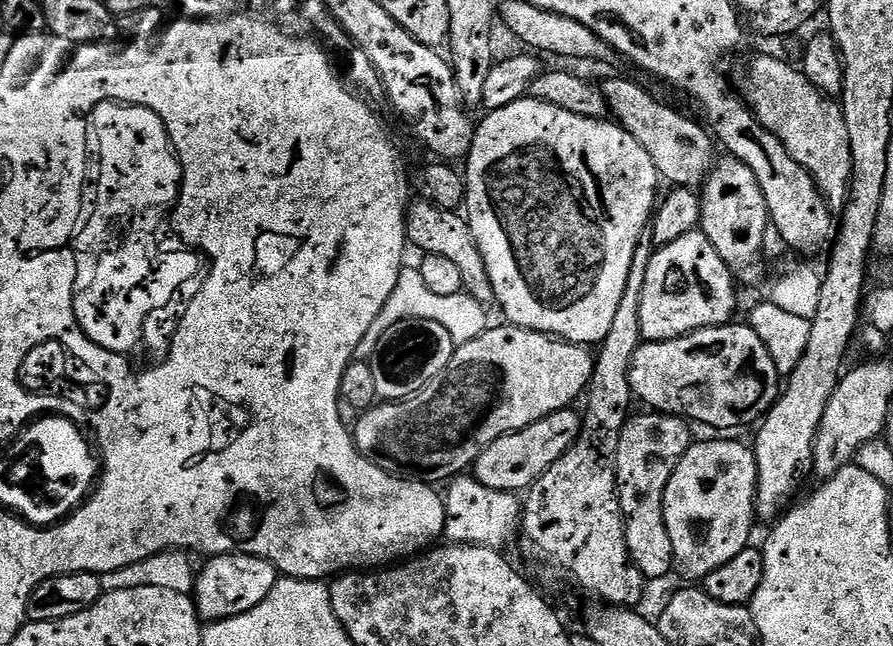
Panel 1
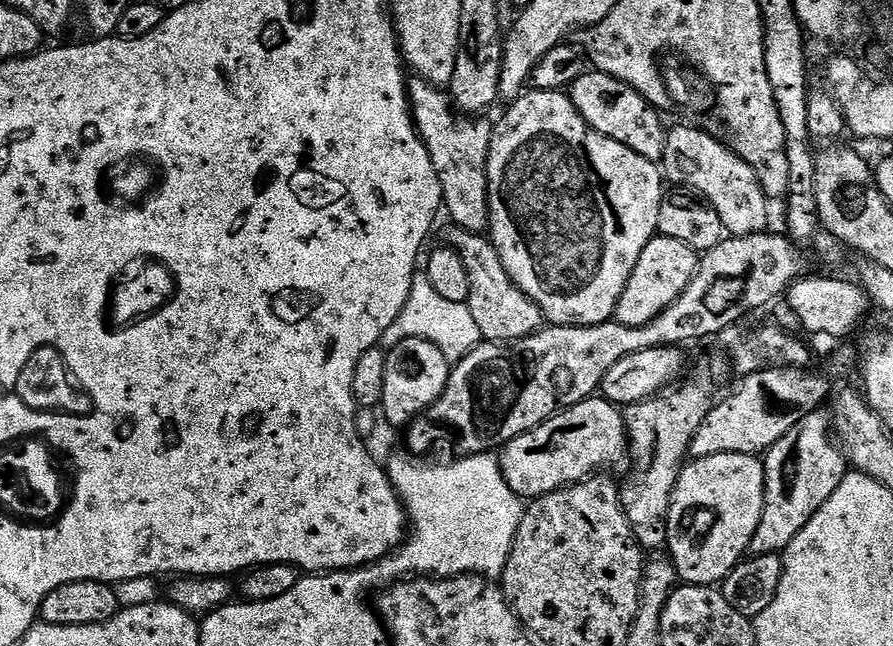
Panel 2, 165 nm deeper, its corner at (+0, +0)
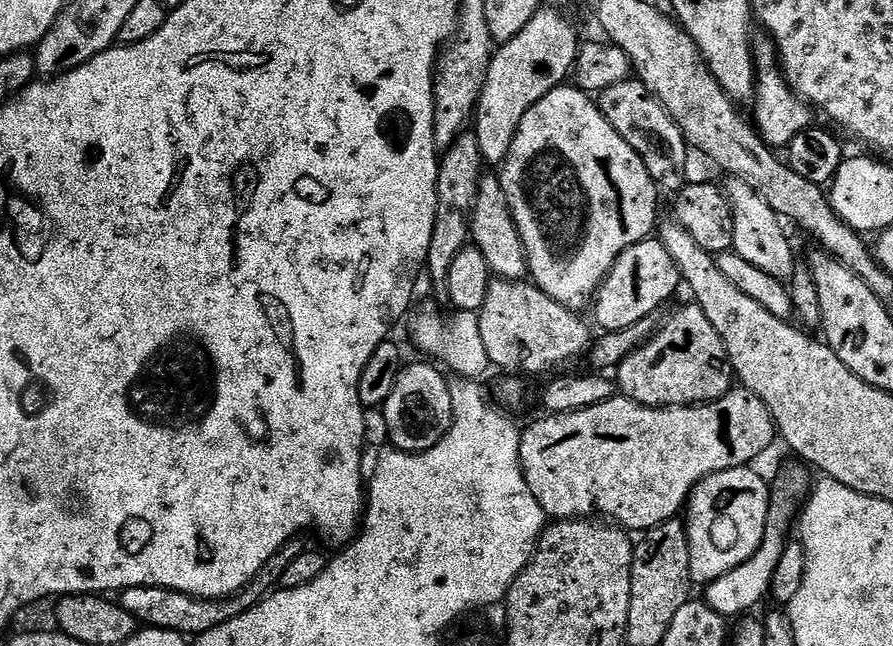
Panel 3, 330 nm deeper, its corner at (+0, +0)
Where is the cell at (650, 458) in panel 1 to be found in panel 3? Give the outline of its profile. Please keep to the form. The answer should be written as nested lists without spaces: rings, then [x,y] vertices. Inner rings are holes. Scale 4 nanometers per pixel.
[[[688,302],[615,369],[619,391],[643,408],[687,408],[708,404],[732,391],[734,373],[718,330],[695,302]]]

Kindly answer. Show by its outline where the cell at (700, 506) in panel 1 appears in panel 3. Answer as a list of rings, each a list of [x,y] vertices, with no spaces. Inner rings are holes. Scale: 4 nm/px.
[[[727,468],[710,474],[689,496],[686,527],[693,585],[707,586],[710,581],[722,578],[722,574],[730,574],[734,566],[742,566],[762,546],[772,494],[769,481],[764,481],[754,469]]]

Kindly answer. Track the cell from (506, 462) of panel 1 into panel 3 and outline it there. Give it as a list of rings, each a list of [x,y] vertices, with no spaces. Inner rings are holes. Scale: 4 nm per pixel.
[[[743,386],[733,387],[722,398],[711,400],[708,404],[697,404],[687,408],[643,408],[623,394],[617,394],[611,400],[590,406],[588,409],[579,409],[576,412],[544,414],[541,420],[536,420],[527,429],[520,433],[520,465],[526,478],[526,486],[530,486],[530,494],[538,498],[538,506],[542,506],[545,517],[557,520],[578,520],[581,518],[596,518],[601,512],[609,516],[609,521],[615,522],[625,530],[636,534],[643,534],[650,528],[656,528],[662,522],[679,517],[682,509],[687,505],[688,498],[693,490],[702,483],[710,474],[721,472],[727,468],[743,468],[751,465],[772,444],[772,436],[777,435],[776,426],[772,423],[770,410],[758,397]]]

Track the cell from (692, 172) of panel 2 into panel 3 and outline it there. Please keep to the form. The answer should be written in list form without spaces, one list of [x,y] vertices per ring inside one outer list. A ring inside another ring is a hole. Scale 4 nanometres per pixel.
[[[729,179],[727,181],[726,195],[732,206],[734,236],[732,247],[750,266],[762,270],[770,278],[781,282],[788,282],[792,279],[792,271],[798,263],[798,257],[792,253],[792,244],[788,241],[788,236],[784,233],[785,225],[776,211],[765,202],[746,182],[738,182]]]

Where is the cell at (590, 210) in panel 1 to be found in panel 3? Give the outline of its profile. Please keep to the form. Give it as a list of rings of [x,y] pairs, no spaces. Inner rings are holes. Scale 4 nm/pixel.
[[[561,86],[550,90],[550,94],[546,94],[546,98],[542,98],[542,102],[538,102],[534,106],[530,106],[530,110],[526,110],[526,114],[522,118],[522,126],[518,126],[518,134],[514,134],[510,154],[506,154],[504,159],[499,178],[502,182],[502,190],[506,190],[506,202],[510,202],[510,210],[514,222],[518,226],[518,234],[522,234],[522,246],[526,250],[531,283],[543,290],[550,298],[554,298],[554,302],[573,310],[584,310],[587,304],[589,307],[590,301],[595,297],[606,274],[610,274],[610,270],[619,256],[630,246],[649,239],[658,228],[658,219],[656,220],[658,189],[656,183],[650,178],[642,158],[621,138],[618,130],[614,130],[614,126],[610,126],[610,122],[606,122],[606,118],[600,113],[599,103],[589,93],[582,92],[575,86]]]

